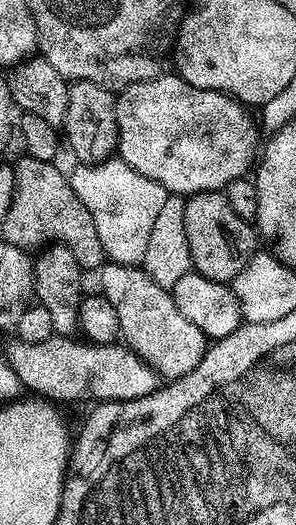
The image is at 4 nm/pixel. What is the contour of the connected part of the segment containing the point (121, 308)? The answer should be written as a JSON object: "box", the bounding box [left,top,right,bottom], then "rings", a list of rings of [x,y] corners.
{"box":[99,262,207,380],"rings":[[[106,262],[101,265],[99,275],[100,295],[105,296],[107,302],[115,306],[115,314],[119,314],[120,339],[140,360],[156,369],[160,377],[177,380],[191,374],[191,370],[203,362],[207,338],[199,326],[187,322],[187,318],[179,314],[170,289],[157,285],[144,268],[136,264]]]}

